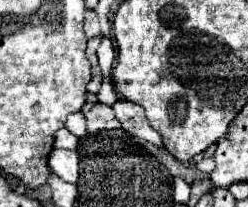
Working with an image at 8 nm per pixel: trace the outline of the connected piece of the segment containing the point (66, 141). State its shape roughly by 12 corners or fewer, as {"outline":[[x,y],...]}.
{"outline":[[62,127],[53,147],[76,150],[79,138]]}

